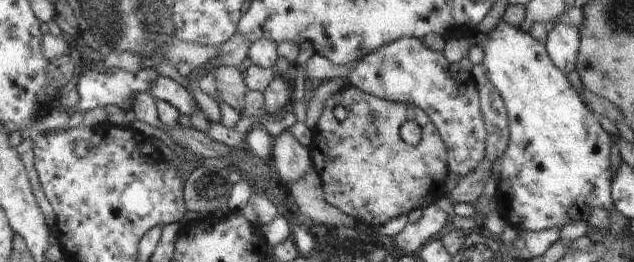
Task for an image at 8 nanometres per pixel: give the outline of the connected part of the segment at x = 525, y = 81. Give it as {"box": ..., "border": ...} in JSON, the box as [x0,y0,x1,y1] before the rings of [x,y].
{"box":[480,20,615,232],"border":[[[500,20],[493,29],[487,32],[480,40],[481,47],[484,51],[482,66],[485,70],[487,79],[497,88],[499,95],[503,98],[506,112],[508,115],[508,146],[505,148],[501,156],[501,173],[499,173],[499,181],[496,185],[496,207],[499,215],[505,222],[520,230],[531,230],[534,232],[550,230],[555,228],[561,230],[564,225],[573,223],[573,221],[585,221],[591,212],[597,208],[605,209],[609,215],[615,211],[611,188],[612,177],[611,165],[609,164],[610,146],[612,144],[612,136],[609,135],[598,122],[598,116],[595,115],[581,99],[579,93],[571,86],[567,75],[565,75],[549,57],[546,45],[543,42],[533,38],[529,32],[522,30],[519,26]]]}

